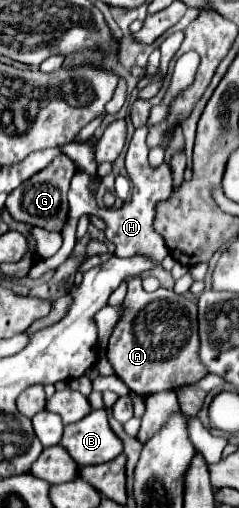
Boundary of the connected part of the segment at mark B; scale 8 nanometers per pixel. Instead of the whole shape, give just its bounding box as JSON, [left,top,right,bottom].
[60,409,122,465]

